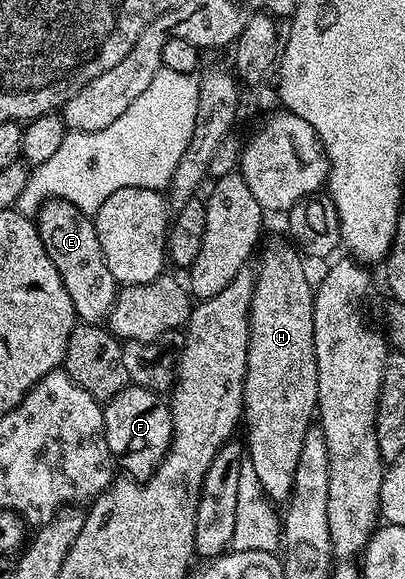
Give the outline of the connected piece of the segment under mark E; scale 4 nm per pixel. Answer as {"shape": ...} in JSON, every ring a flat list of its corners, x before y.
{"shape":[[48,198,39,206,37,227,49,258,53,258,53,266,57,266,57,270,61,274,61,282,65,282,65,290,69,290,69,298,75,304,76,317,86,324,103,324,110,317,112,308,115,307,117,285,109,270,109,262,105,262,105,254,101,250,101,242,97,238,94,219,67,200]]}

